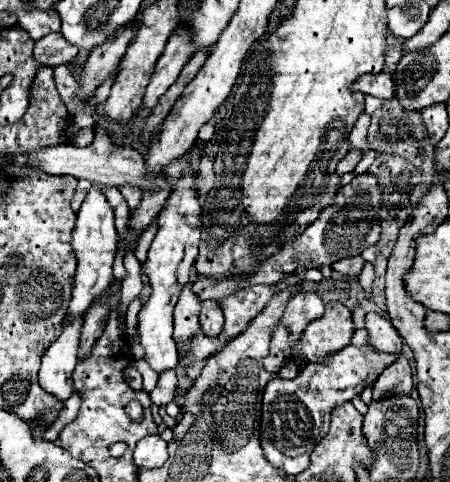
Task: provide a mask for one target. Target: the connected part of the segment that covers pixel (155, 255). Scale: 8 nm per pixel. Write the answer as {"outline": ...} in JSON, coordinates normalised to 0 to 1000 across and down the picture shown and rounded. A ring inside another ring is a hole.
{"outline":[[[422,353],[409,357],[404,373],[382,394],[382,407],[373,411],[367,432],[371,434],[360,436],[351,450],[351,485],[329,519],[329,539],[316,548],[316,564],[333,577],[338,610],[307,651],[307,693],[311,714],[320,722],[320,747],[347,776],[360,776],[396,759],[396,726],[382,701],[382,643],[404,593],[413,589],[422,548],[440,531],[444,485],[451,475],[444,456],[449,429],[440,423],[440,411],[431,407],[431,378]],[[356,485],[364,485],[364,494]]]}

